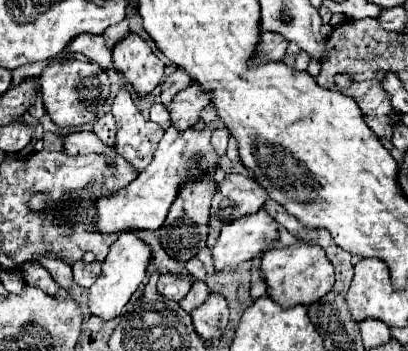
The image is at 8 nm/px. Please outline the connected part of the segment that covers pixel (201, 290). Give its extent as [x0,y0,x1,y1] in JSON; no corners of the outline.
[179,280,209,312]

